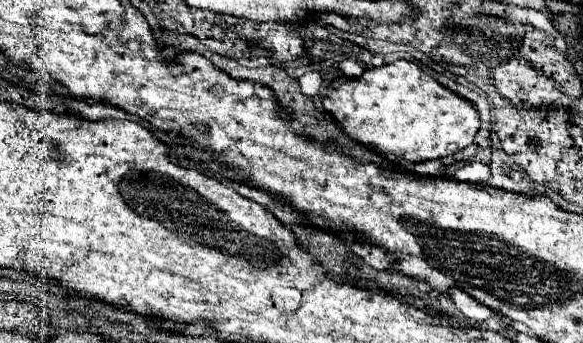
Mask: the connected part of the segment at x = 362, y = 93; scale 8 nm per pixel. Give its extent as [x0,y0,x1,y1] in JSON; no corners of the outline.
[322,60,480,162]

